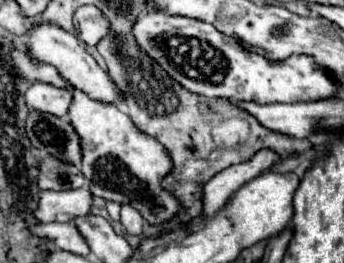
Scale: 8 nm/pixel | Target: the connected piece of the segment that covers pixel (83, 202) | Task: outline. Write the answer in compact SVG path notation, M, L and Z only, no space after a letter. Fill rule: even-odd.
M86 188L42 192L36 218L42 222L74 222L92 212L92 194Z

